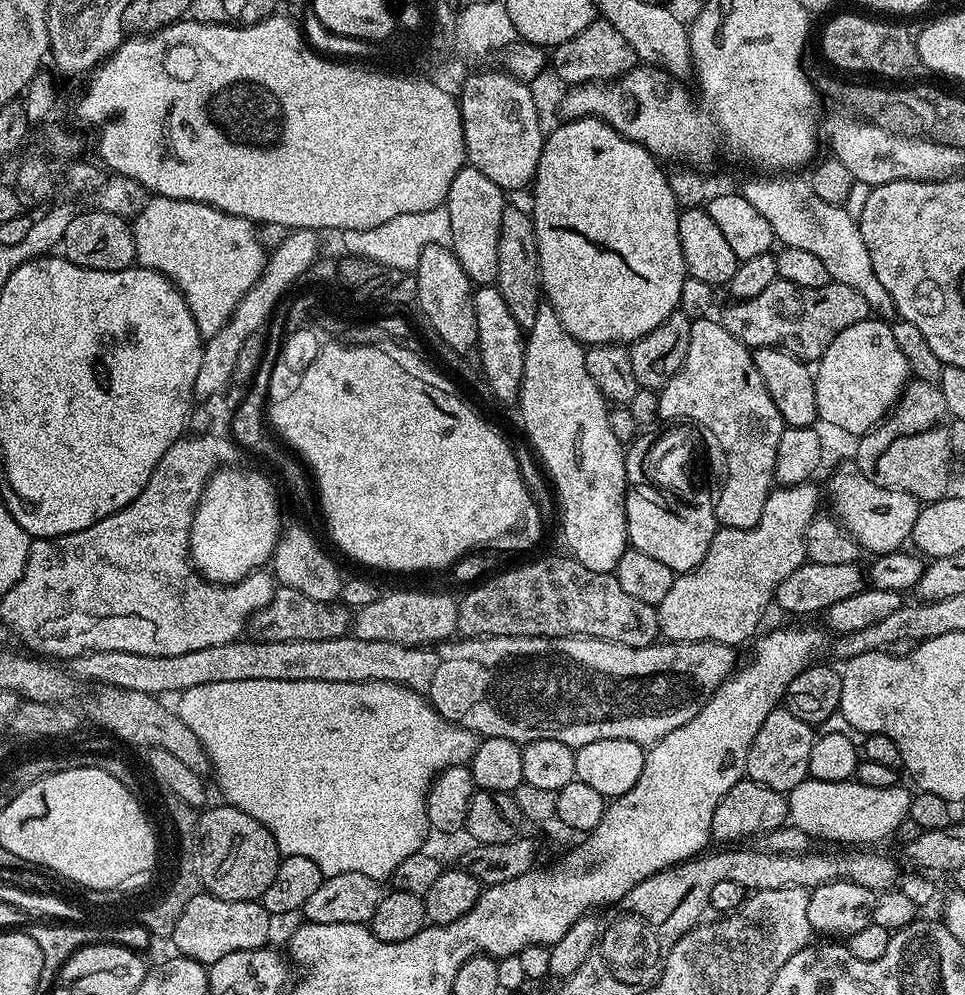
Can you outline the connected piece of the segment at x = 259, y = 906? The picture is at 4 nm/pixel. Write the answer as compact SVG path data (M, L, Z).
M201 894L186 903L185 912L178 918L171 934L171 943L176 943L175 951L188 956L199 964L211 966L218 958L234 954L234 950L254 950L269 943L273 917L260 900L223 900L211 894Z

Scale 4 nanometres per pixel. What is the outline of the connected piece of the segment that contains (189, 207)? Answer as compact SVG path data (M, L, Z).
M153 195L147 206L131 221L131 225L136 264L141 268L161 272L184 295L201 337L214 336L218 330L222 330L222 326L226 326L238 302L242 302L245 294L264 273L266 248L260 242L257 225L241 216L226 214L209 204Z

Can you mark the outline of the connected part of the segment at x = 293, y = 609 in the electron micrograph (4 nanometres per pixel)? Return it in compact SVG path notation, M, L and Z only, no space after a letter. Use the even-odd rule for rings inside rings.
M277 587L271 602L258 610L248 621L247 631L253 640L266 642L294 642L295 640L325 640L347 636L350 632L353 613L336 600L318 602L298 594L298 590Z

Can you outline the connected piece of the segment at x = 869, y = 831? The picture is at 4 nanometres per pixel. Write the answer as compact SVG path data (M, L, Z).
M811 778L803 780L793 792L787 793L788 814L791 823L808 833L809 837L821 836L824 840L837 840L840 846L876 846L879 840L884 840L895 833L898 822L908 819L908 807L913 793L907 792L903 786L895 788L879 788L866 786L855 779L846 782L818 782Z

